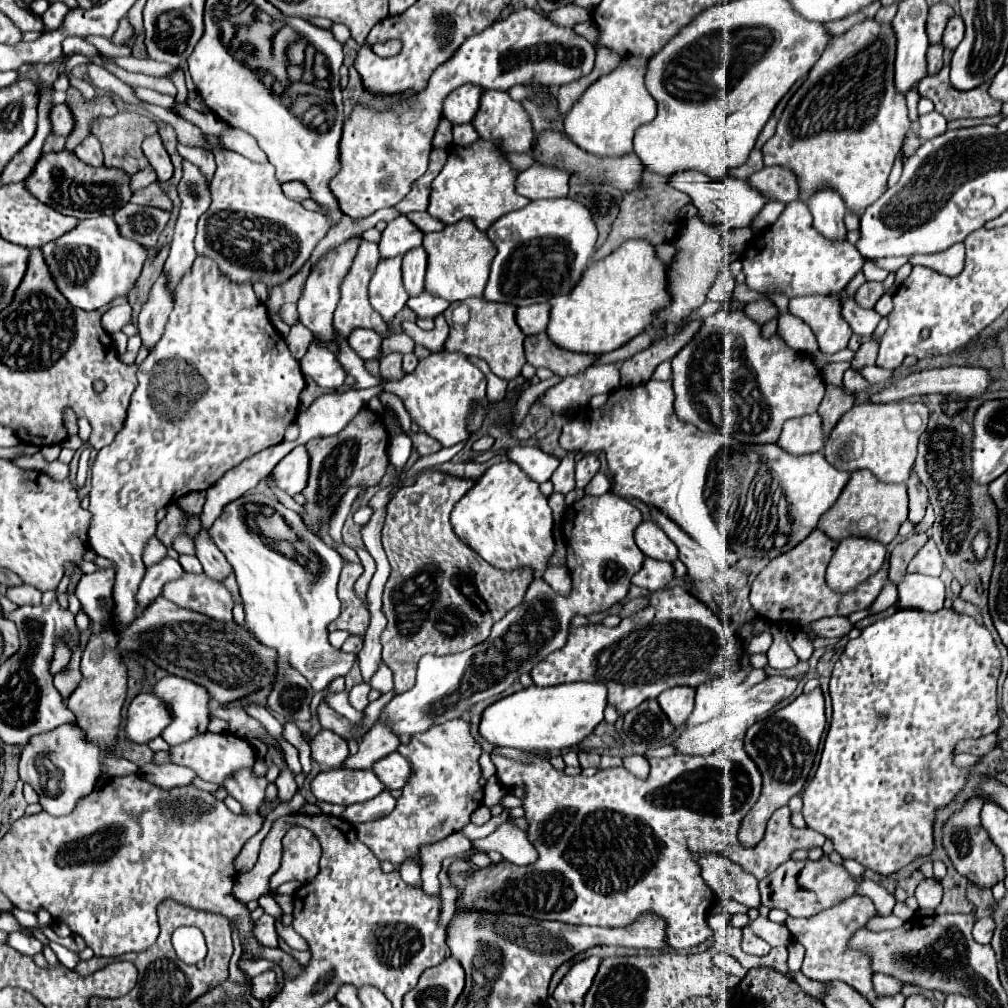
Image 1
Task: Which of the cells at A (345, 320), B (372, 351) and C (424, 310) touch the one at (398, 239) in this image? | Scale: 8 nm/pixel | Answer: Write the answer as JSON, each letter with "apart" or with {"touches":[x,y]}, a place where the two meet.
{"A":{"touches":[379,251]},"B":"apart","C":"apart"}

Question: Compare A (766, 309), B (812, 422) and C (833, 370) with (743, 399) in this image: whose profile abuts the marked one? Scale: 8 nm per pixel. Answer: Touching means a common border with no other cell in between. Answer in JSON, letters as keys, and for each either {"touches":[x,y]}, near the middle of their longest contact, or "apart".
{"A":{"touches":[751,319]},"B":{"touches":[790,419]},"C":{"touches":[822,377]}}

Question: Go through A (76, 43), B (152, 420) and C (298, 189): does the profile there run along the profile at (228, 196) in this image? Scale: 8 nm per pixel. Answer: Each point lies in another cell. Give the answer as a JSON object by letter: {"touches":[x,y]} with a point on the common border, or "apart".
{"A":{"touches":[97,64]},"B":{"touches":[220,270]},"C":{"touches":[288,197]}}

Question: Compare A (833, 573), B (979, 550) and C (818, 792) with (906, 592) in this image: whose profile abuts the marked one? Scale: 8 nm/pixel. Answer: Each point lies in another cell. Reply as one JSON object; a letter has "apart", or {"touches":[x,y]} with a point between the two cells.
{"A":"apart","B":"apart","C":{"touches":[922,610]}}

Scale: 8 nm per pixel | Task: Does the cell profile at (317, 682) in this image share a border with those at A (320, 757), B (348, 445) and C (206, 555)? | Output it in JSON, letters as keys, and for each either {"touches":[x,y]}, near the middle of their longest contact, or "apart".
{"A":"apart","B":{"touches":[308,524]},"C":{"touches":[220,551]}}

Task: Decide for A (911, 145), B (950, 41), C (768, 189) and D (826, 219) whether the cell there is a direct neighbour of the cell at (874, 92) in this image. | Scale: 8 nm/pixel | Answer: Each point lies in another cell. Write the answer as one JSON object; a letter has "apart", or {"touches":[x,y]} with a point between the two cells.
{"A":{"touches":[903,139]},"B":"apart","C":{"touches":[792,171]},"D":{"touches":[835,190]}}

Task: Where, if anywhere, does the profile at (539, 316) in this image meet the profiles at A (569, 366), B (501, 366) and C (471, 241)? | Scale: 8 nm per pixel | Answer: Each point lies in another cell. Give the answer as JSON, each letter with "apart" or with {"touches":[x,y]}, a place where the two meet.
{"A":{"touches":[535,333]},"B":{"touches":[518,324]},"C":"apart"}

